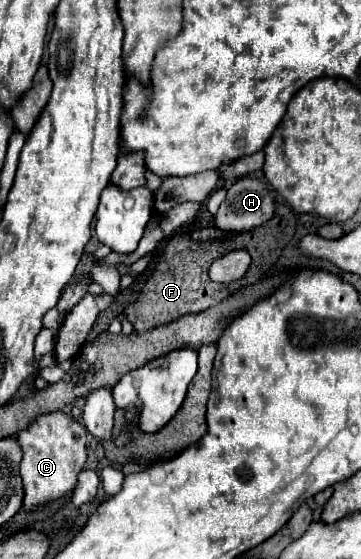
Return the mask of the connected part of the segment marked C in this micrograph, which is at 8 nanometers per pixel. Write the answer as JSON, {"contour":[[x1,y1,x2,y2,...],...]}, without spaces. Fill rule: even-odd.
{"contour":[[56,411,42,415,26,431,18,433,18,443,24,451,20,461,20,475,24,485,24,511,36,511,46,503,64,497,76,485,78,473,86,463,86,429,78,425,70,415]]}

